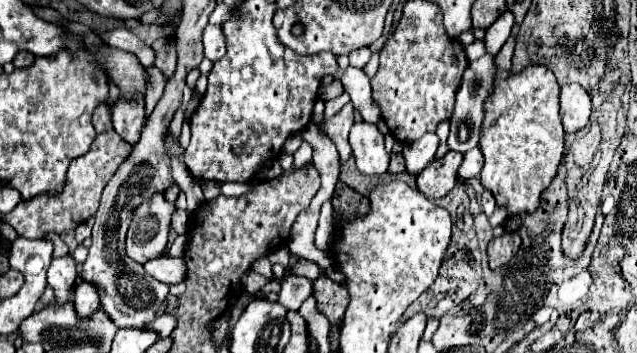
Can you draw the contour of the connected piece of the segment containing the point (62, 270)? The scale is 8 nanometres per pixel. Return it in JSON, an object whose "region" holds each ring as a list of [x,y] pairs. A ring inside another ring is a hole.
{"region":[[[71,254],[51,260],[49,272],[47,272],[47,282],[55,290],[55,296],[57,296],[55,302],[63,304],[73,298],[71,284],[75,282],[75,278],[77,278],[77,262],[73,260]]]}

